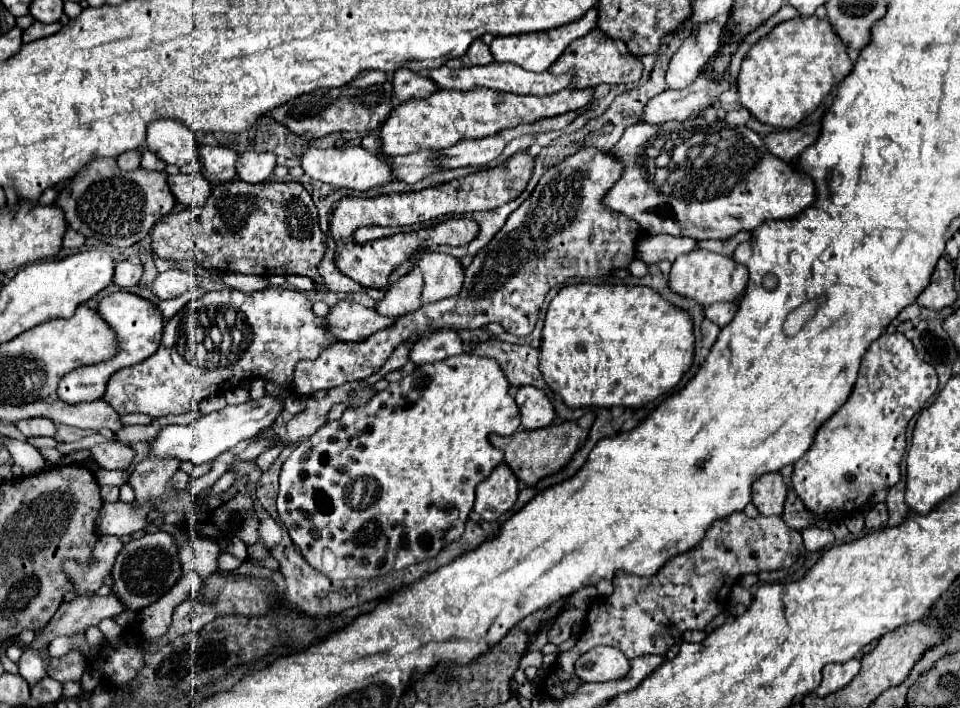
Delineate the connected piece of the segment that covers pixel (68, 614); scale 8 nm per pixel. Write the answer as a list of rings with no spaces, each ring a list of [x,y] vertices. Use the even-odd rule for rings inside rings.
[[[115,592],[107,596],[77,596],[75,600],[59,606],[57,614],[49,620],[49,626],[45,626],[45,634],[31,646],[45,648],[57,634],[75,634],[77,630],[85,632],[89,626],[97,626],[103,618],[113,618],[123,610],[125,606]]]

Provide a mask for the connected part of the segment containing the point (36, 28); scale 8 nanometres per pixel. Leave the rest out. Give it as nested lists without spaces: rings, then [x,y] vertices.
[[[35,22],[31,28],[23,30],[23,42],[29,44],[29,42],[35,42],[39,38],[45,38],[45,36],[51,36],[55,32],[61,30],[61,24],[55,22],[55,24],[43,24],[43,22]]]

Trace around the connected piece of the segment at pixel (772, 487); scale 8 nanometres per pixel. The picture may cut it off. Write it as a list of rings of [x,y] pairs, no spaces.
[[[781,472],[763,474],[753,484],[753,504],[763,516],[781,516],[783,504],[787,498],[787,482]]]

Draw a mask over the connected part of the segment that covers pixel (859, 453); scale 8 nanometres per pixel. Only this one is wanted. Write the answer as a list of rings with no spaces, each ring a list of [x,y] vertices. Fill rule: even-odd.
[[[901,332],[881,334],[863,356],[859,378],[845,406],[823,424],[809,452],[793,464],[795,470],[791,476],[791,486],[797,492],[797,496],[803,500],[803,504],[821,518],[827,518],[827,514],[857,512],[865,506],[865,502],[873,496],[873,492],[881,492],[897,484],[901,478],[899,464],[907,446],[905,442],[907,424],[919,410],[925,408],[925,404],[935,394],[935,390],[937,390],[937,374],[933,366],[917,358],[913,344]]]

